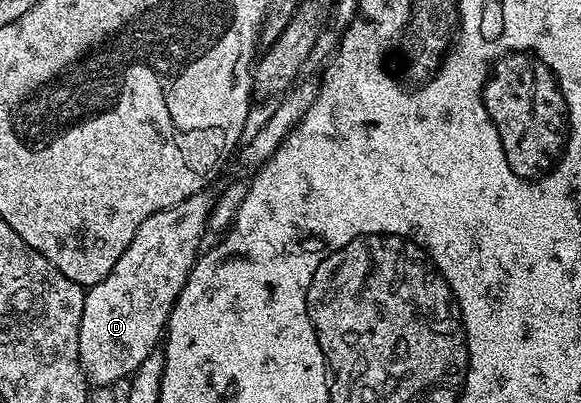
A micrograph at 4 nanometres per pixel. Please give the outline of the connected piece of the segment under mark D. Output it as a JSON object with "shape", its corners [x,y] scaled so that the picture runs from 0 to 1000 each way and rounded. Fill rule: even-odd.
{"shape":[[[344,479],[277,529],[263,529],[263,538],[256,538],[256,548],[246,551],[243,568],[236,568],[236,588],[222,598],[222,618],[201,638],[201,658],[194,658],[188,687],[148,715],[136,816],[136,903],[143,911],[151,953],[189,960],[201,953],[203,940],[217,943],[239,913],[243,896],[250,896],[250,886],[275,859],[298,757],[329,685],[336,645],[346,630],[349,581],[358,581],[365,521],[367,494],[356,479]]]}

